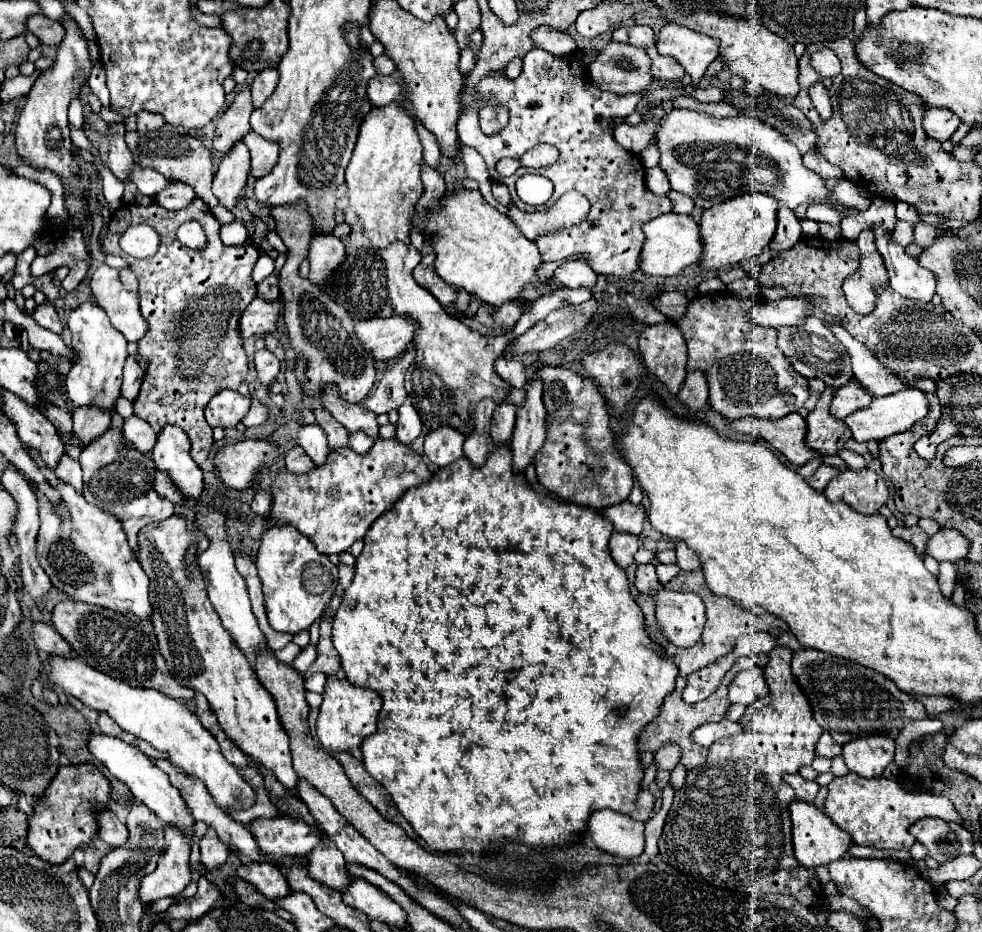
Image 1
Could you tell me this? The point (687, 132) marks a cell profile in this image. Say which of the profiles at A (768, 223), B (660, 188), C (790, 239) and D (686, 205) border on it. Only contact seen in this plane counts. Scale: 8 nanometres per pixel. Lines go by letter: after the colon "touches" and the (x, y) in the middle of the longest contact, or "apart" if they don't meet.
A: touches (745, 193)
B: touches (666, 174)
C: touches (787, 207)
D: touches (685, 195)

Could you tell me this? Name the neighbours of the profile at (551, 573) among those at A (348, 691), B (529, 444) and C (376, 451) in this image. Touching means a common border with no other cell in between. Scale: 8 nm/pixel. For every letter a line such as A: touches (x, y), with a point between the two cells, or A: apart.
A: touches (379, 710)
B: touches (512, 460)
C: touches (394, 503)

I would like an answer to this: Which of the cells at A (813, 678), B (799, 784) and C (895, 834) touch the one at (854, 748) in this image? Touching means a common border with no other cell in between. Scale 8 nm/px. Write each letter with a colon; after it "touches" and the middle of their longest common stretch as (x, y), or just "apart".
A: touches (870, 735)
B: apart
C: touches (864, 777)

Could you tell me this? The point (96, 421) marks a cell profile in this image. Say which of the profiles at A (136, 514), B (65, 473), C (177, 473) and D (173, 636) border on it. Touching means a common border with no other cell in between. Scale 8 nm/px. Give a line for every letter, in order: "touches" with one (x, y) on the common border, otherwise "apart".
A: touches (97, 438)
B: apart
C: apart
D: apart

